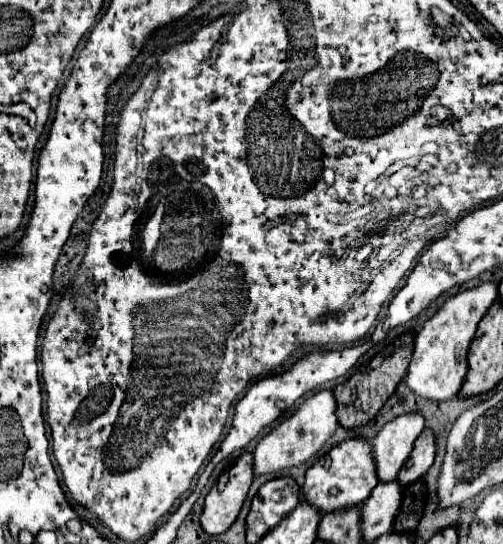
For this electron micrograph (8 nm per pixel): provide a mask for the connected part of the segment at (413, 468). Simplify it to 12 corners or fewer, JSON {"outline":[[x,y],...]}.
{"outline":[[425,428],[399,470],[399,484],[417,482],[435,458],[433,432]]}

